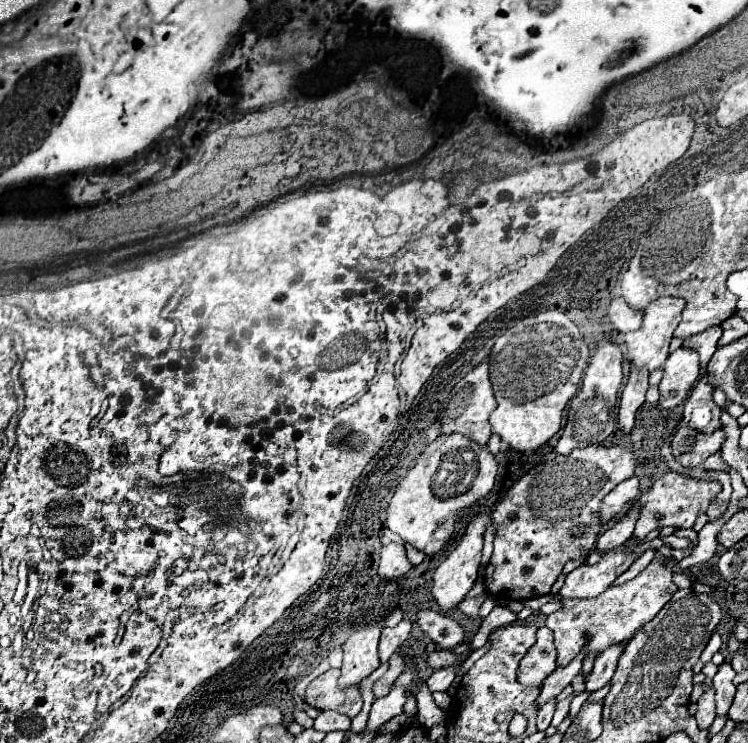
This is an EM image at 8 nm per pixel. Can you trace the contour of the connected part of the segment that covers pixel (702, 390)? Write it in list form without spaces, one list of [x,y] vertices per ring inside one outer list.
[[[703,373],[703,377],[691,389],[689,399],[685,401],[683,419],[681,419],[683,425],[703,433],[713,433],[719,429],[721,409],[713,403],[713,391],[715,387],[709,383],[707,373]]]

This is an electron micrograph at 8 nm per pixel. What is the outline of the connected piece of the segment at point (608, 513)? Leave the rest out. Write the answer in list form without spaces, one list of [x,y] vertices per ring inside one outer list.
[[[623,481],[619,483],[619,487],[615,487],[607,499],[603,499],[601,503],[601,517],[599,517],[599,525],[607,525],[609,521],[613,521],[617,515],[621,515],[639,495],[639,481]]]

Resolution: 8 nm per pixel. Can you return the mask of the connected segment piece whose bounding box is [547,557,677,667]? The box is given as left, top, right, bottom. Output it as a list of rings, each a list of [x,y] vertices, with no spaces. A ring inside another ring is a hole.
[[[655,557],[635,579],[623,585],[613,585],[607,591],[603,591],[599,597],[591,597],[591,599],[561,597],[559,599],[561,609],[547,617],[547,627],[553,629],[555,633],[557,665],[565,667],[571,659],[579,655],[583,647],[587,647],[587,653],[589,651],[599,653],[605,647],[629,641],[637,633],[637,629],[649,623],[677,591],[677,585],[671,581],[671,575],[673,569],[669,561],[665,561],[663,557]]]

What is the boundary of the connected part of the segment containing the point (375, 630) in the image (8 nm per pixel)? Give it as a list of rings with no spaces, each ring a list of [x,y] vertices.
[[[371,625],[355,631],[345,641],[345,657],[343,657],[339,685],[347,687],[347,685],[361,683],[379,667],[379,655],[377,655],[379,633],[381,627]]]

